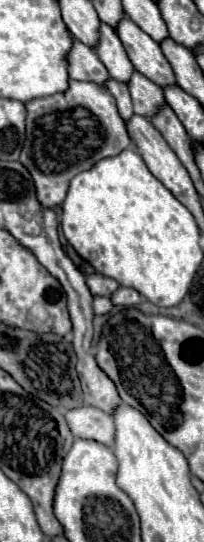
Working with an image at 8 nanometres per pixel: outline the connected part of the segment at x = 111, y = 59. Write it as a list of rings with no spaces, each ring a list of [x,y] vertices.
[[[102,23],[100,27],[100,43],[96,47],[96,53],[100,57],[100,61],[104,63],[104,67],[108,69],[110,77],[120,81],[120,83],[130,83],[130,77],[134,73],[132,61],[128,59],[122,41],[118,39],[116,31],[112,27],[108,27],[106,23]]]

